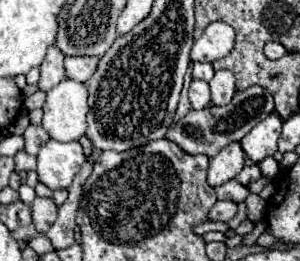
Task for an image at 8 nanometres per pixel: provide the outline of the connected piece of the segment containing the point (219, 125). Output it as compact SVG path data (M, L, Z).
M250 86L248 90L236 92L232 102L226 106L212 106L210 110L204 108L200 112L190 110L184 118L180 118L180 122L174 122L174 126L168 128L164 138L174 142L188 154L204 154L204 156L212 158L224 146L228 146L232 142L240 142L272 110L274 110L274 100L268 94L268 90L264 90L262 86Z

